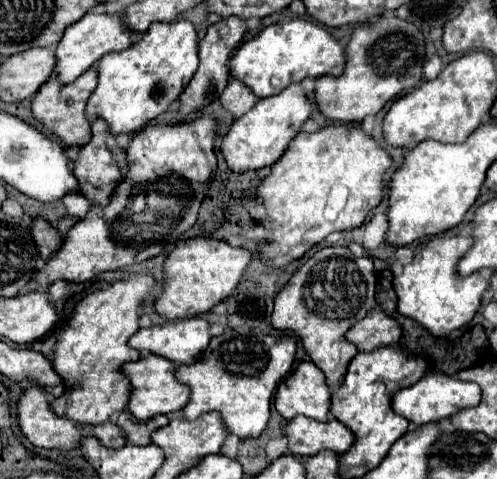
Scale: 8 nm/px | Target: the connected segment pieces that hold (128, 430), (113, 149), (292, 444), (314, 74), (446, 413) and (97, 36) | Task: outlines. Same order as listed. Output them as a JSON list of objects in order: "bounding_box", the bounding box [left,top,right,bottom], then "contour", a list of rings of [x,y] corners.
[{"bounding_box":[116,410,168,446],"contour":[[[122,410],[116,418],[116,424],[120,426],[120,430],[126,434],[126,440],[130,444],[136,444],[136,446],[148,446],[150,444],[150,434],[162,426],[168,424],[168,418],[166,416],[154,416],[146,422],[142,420],[136,420],[128,410]]]},{"bounding_box":[72,118,128,206],"contour":[[[96,118],[92,122],[92,140],[80,148],[78,160],[74,162],[74,170],[72,170],[76,180],[80,180],[78,192],[82,196],[86,196],[92,204],[104,206],[104,204],[108,204],[108,196],[112,196],[112,192],[116,190],[116,184],[120,184],[120,180],[126,176],[126,172],[128,172],[128,168],[126,168],[124,150],[118,148],[116,136],[110,134],[108,124],[102,118]]]},{"bounding_box":[282,416,354,458],"contour":[[[296,416],[282,428],[282,432],[288,436],[288,450],[300,458],[312,456],[320,450],[342,454],[354,444],[352,432],[338,420],[318,422],[306,416]]]},{"bounding_box":[228,18,344,98],"contour":[[[292,18],[264,28],[258,36],[246,40],[232,60],[228,60],[230,76],[248,86],[258,98],[274,96],[288,84],[302,82],[304,78],[320,78],[326,74],[340,76],[344,64],[344,48],[334,40],[334,36],[322,24],[304,18]]]},{"bounding_box":[392,372,480,426],"contour":[[[428,372],[416,384],[396,392],[396,396],[392,398],[392,410],[400,416],[406,416],[406,420],[410,420],[412,424],[422,426],[422,424],[438,422],[442,418],[450,418],[464,408],[476,406],[478,402],[480,402],[480,386],[478,384],[462,382],[462,380],[446,376],[442,372]]]},{"bounding_box":[54,14,132,84],"contour":[[[86,14],[76,24],[70,24],[56,46],[56,68],[54,76],[60,84],[74,82],[92,64],[96,64],[108,52],[120,52],[132,46],[132,32],[122,24],[120,14]]]}]

